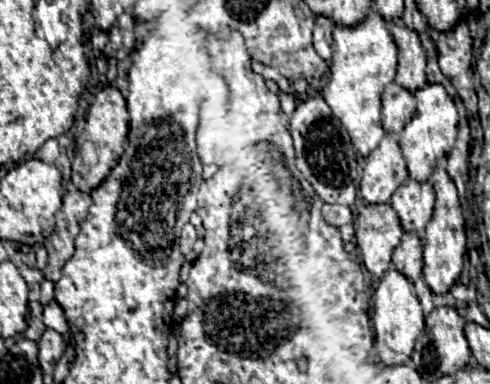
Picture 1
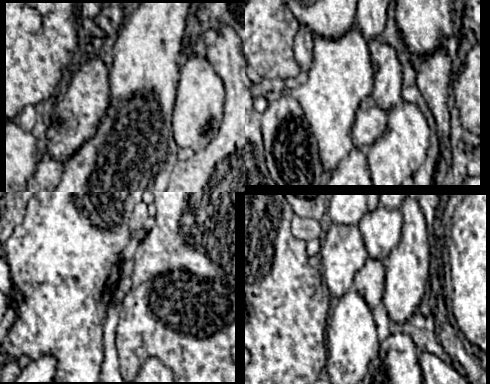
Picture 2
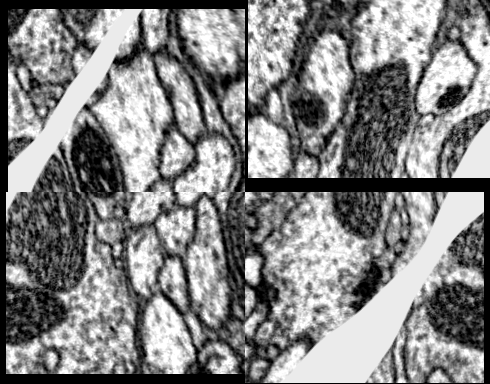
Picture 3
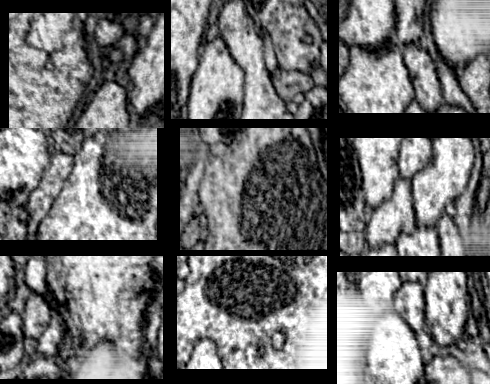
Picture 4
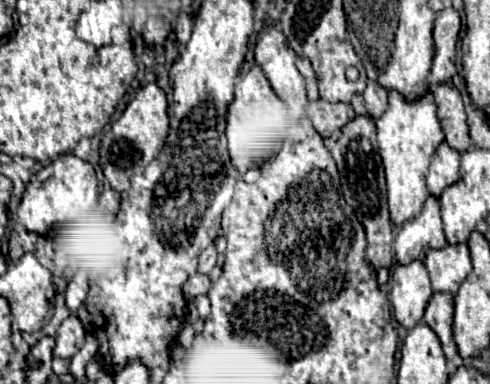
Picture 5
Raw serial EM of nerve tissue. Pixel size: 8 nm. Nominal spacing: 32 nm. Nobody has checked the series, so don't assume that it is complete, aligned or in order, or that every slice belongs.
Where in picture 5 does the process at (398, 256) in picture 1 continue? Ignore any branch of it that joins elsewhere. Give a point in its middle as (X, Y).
(439, 312)

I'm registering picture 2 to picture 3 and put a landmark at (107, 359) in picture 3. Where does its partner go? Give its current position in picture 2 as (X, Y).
(295, 358)

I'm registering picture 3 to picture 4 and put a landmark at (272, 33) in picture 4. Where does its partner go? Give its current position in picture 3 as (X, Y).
(26, 48)

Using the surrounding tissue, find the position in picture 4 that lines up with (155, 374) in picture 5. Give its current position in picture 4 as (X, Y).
(125, 346)

